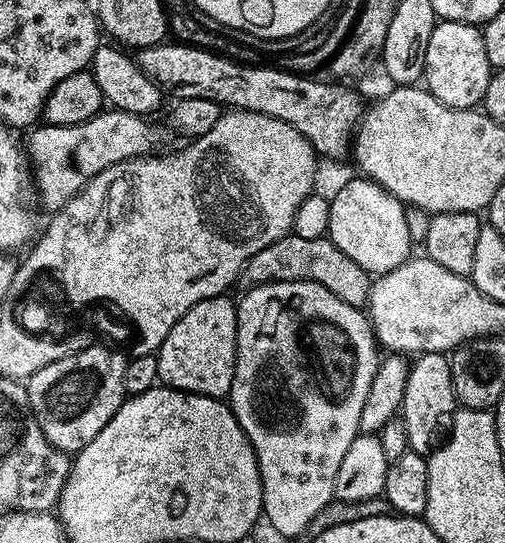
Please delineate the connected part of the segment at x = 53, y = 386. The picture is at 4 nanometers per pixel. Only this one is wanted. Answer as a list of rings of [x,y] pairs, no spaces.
[[[88,344],[78,353],[66,356],[54,364],[46,364],[46,368],[27,378],[27,409],[53,450],[79,452],[83,446],[90,444],[90,440],[94,440],[94,436],[98,436],[98,432],[102,432],[102,428],[106,428],[106,424],[112,419],[114,412],[118,412],[126,397],[122,384],[125,361],[125,355],[119,349],[109,348],[104,344]]]

